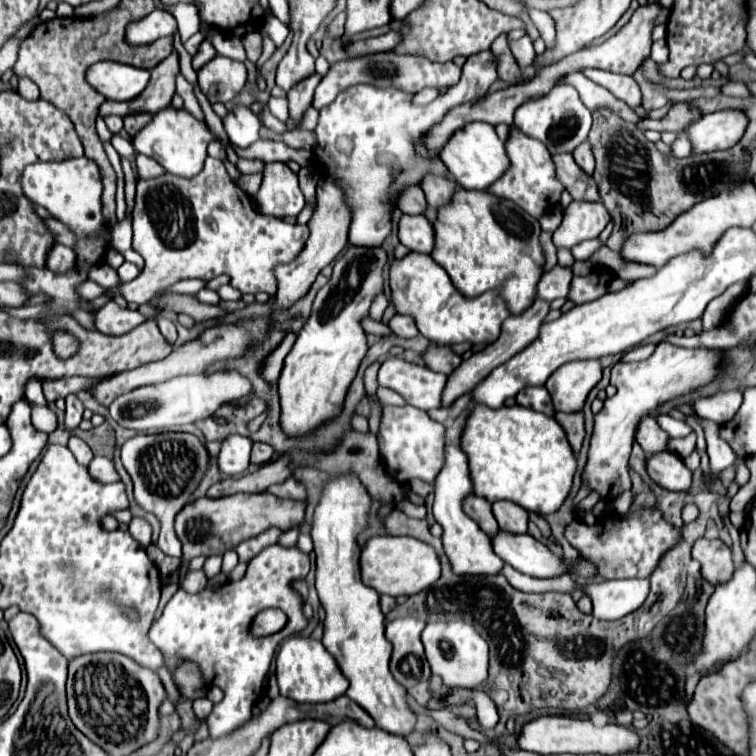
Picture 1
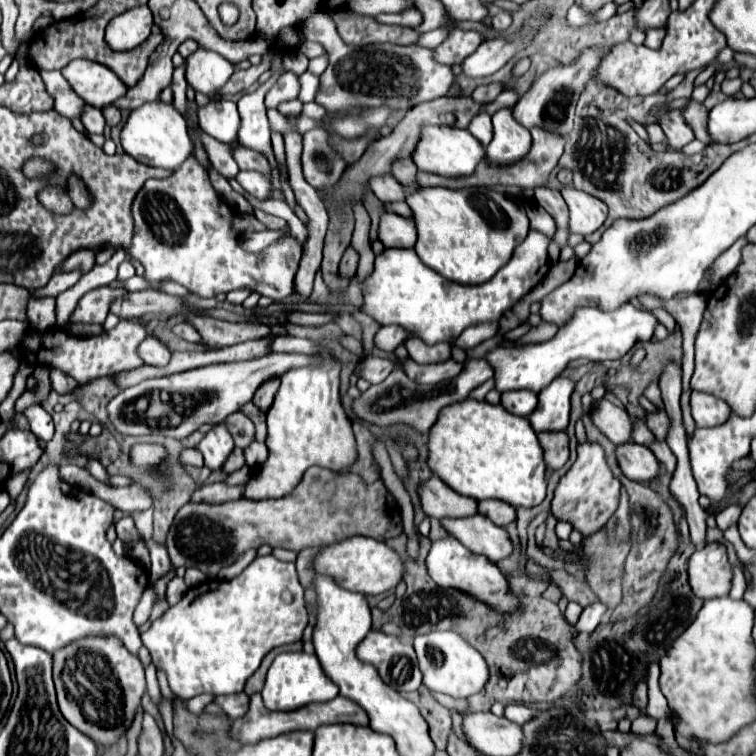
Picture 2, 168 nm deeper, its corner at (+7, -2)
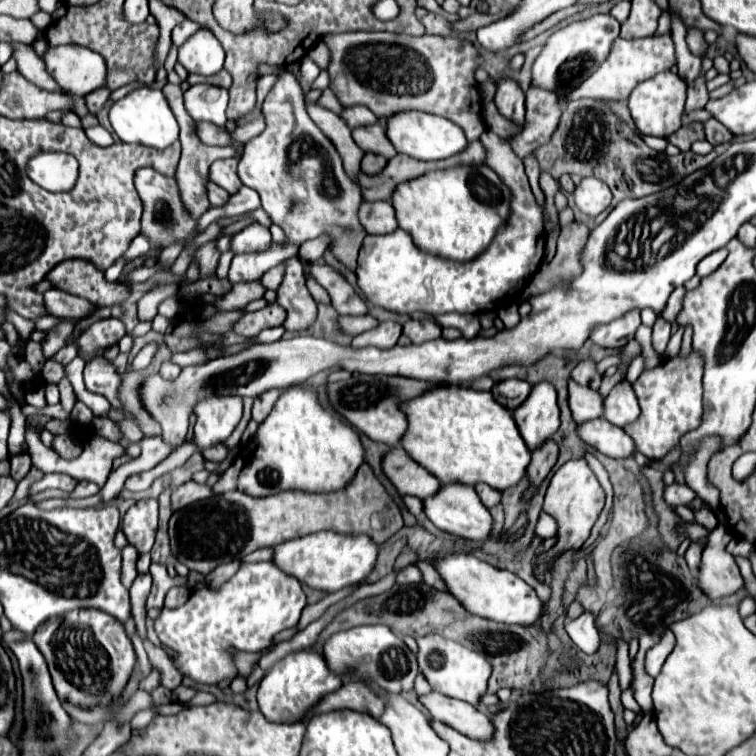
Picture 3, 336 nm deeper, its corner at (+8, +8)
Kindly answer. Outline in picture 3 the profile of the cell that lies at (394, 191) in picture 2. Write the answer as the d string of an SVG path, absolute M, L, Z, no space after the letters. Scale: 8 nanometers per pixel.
M366 152L364 154L364 158L362 158L362 164L360 164L360 168L362 168L362 172L366 172L366 174L378 174L384 166L386 166L386 158L384 156L378 156L378 154L372 154L372 152Z

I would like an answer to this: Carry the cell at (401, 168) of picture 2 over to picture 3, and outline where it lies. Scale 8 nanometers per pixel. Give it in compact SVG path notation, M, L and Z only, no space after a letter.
M372 124L372 126L358 126L352 130L354 142L358 144L358 148L362 148L364 152L376 152L382 154L386 160L390 160L392 156L396 156L394 146L390 144L390 140L386 138L386 130L380 124Z

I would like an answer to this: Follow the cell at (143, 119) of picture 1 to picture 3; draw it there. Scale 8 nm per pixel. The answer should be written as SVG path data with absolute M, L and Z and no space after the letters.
M98 88L98 90L90 92L90 94L86 94L86 96L84 96L84 100L86 100L86 108L88 108L90 112L98 114L100 108L106 104L108 96L110 96L110 90L108 90L108 88Z

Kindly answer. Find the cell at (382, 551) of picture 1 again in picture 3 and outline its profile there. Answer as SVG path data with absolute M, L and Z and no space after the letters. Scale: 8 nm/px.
M316 532L276 544L272 562L282 572L294 576L300 584L330 594L344 586L364 582L364 578L374 570L376 558L378 546L368 536L340 536L336 532Z

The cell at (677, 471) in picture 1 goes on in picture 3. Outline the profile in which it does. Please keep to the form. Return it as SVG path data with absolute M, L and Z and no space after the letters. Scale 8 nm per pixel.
M588 420L586 424L580 424L576 432L582 442L610 458L630 458L634 452L634 442L630 436L608 420Z

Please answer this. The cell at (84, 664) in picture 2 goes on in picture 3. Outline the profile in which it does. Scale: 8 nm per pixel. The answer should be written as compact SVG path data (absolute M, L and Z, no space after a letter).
M78 608L62 618L46 620L32 640L48 662L56 694L82 708L116 702L136 666L136 654L122 622L102 610Z

